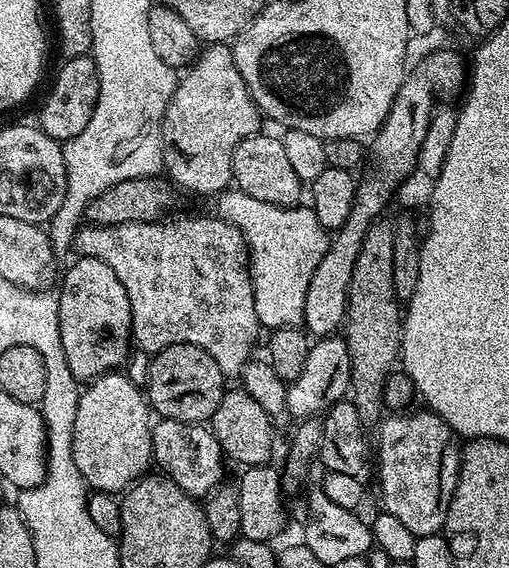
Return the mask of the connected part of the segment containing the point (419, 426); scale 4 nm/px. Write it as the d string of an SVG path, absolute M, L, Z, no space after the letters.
M402 410L390 414L377 425L378 431L378 492L382 495L381 507L388 514L400 518L414 536L437 536L445 529L448 506L456 494L458 471L462 465L459 437L436 415L423 410Z

